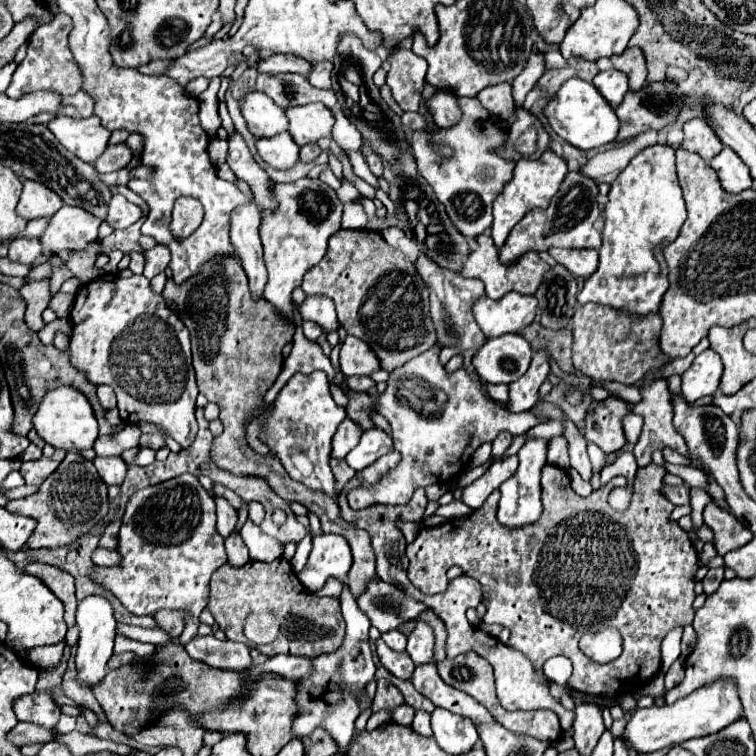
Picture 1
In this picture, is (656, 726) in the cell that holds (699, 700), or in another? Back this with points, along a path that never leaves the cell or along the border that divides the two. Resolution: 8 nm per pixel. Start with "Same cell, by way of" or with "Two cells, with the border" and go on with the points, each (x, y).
Same cell, by way of (680, 719)

